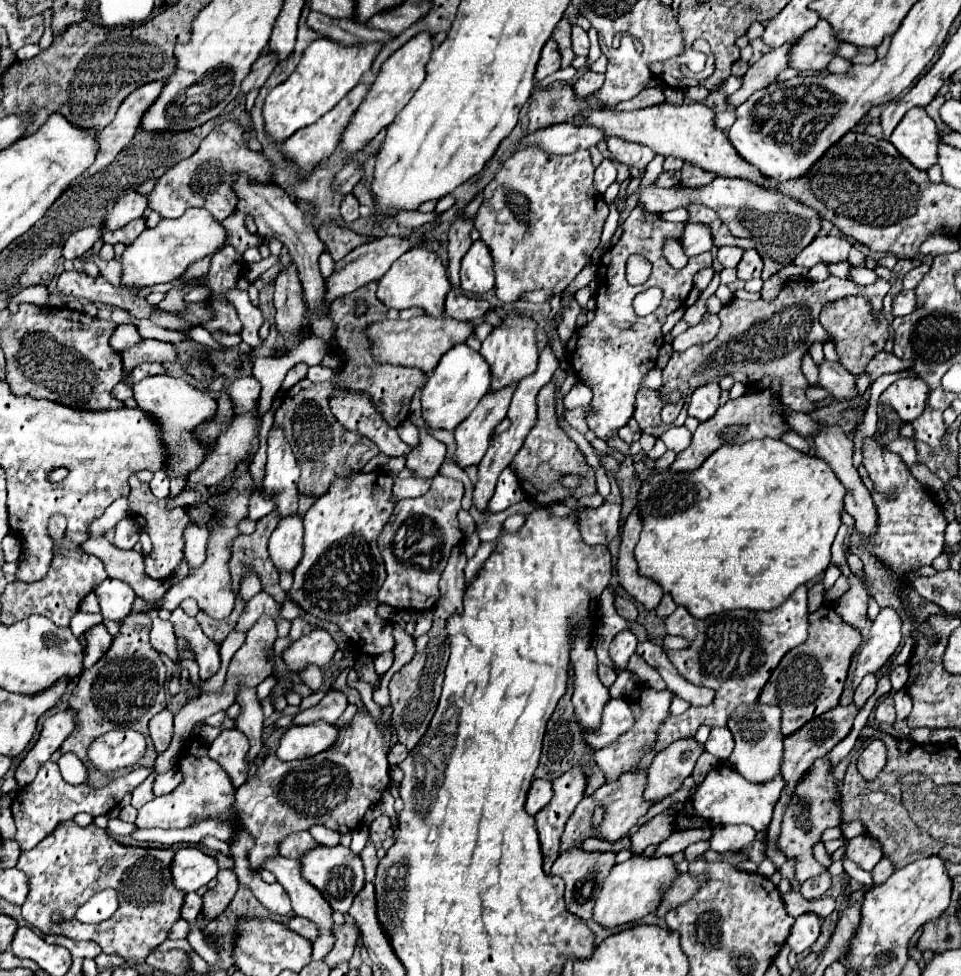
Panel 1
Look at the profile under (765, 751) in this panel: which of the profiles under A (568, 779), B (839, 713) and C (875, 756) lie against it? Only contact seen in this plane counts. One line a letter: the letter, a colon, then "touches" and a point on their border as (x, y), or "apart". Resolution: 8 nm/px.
A: apart
B: touches (782, 755)
C: apart

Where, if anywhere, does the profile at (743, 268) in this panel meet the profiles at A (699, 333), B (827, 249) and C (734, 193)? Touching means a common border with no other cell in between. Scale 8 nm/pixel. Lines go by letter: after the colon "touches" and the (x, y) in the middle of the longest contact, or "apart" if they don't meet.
A: apart
B: apart
C: touches (762, 261)

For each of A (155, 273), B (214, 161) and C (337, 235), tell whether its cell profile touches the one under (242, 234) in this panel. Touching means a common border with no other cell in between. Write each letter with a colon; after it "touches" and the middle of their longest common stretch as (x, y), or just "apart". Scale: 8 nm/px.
A: touches (225, 232)
B: touches (228, 215)
C: apart

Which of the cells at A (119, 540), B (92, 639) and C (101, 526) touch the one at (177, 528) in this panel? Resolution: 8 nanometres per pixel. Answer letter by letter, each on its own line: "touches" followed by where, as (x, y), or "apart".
A: touches (135, 522)
B: apart
C: touches (128, 506)

